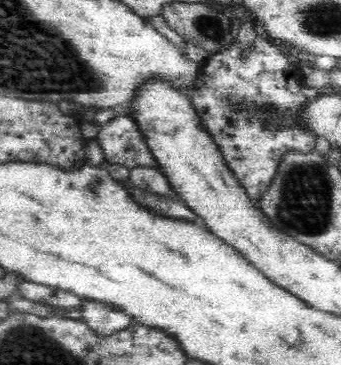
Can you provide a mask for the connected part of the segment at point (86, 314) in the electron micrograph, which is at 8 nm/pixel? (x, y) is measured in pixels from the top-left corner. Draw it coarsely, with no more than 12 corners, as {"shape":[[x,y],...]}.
{"shape":[[83,301],[83,321],[99,340],[129,329],[129,317]]}

